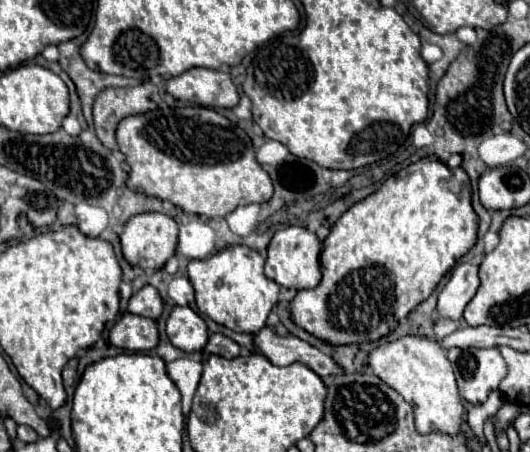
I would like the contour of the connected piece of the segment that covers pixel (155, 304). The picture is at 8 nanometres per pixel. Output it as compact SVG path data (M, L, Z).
M144 286L138 290L128 302L128 312L156 320L162 314L162 300L158 290L154 286Z

